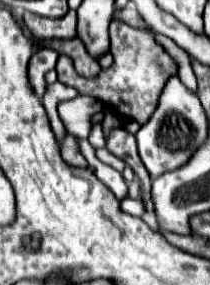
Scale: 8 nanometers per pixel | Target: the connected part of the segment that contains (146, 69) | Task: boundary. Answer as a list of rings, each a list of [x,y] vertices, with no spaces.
[[[112,20],[110,24],[110,40],[112,40],[112,56],[114,64],[108,70],[102,70],[100,76],[88,80],[76,74],[72,60],[68,56],[60,56],[56,70],[58,70],[58,80],[66,86],[76,88],[80,94],[94,96],[108,106],[120,116],[126,116],[130,120],[136,120],[140,124],[146,124],[150,116],[154,114],[154,108],[158,106],[158,96],[162,94],[162,88],[166,86],[166,80],[170,76],[176,76],[178,64],[174,64],[174,58],[154,40],[154,36],[146,30],[136,30],[124,24],[122,20]]]

